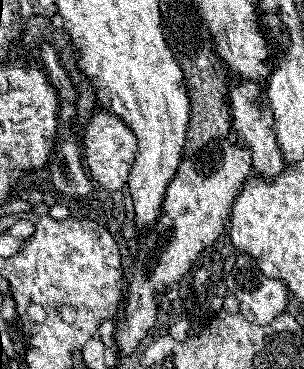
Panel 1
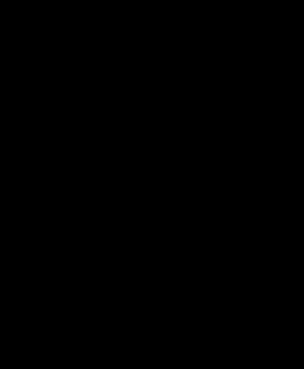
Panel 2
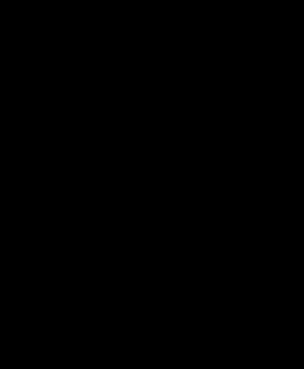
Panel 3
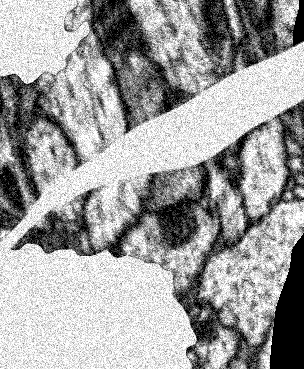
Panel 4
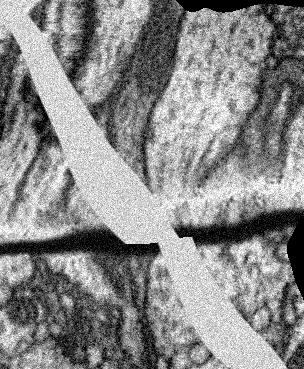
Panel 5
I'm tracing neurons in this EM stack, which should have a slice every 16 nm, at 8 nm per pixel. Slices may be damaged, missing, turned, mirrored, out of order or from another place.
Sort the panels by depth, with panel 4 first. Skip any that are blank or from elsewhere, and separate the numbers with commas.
4, 1, 5

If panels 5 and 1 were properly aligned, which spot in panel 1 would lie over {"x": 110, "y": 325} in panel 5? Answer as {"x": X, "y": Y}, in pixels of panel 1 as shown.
{"x": 162, "y": 303}

